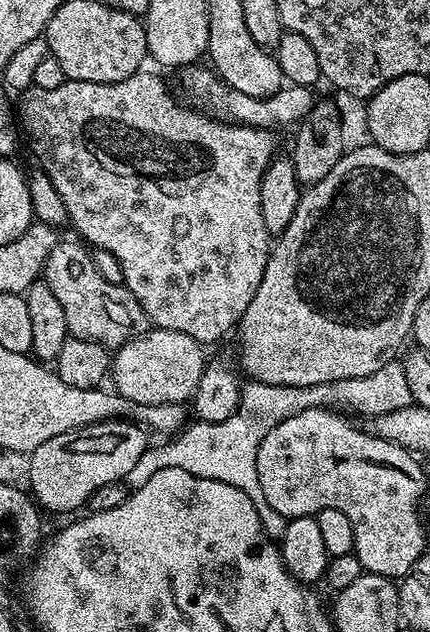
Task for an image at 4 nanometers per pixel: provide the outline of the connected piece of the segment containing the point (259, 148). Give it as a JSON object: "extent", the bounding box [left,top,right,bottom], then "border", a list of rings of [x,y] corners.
{"extent":[19,72,277,343],"border":[[[145,72],[132,73],[119,83],[87,83],[66,79],[59,87],[55,87],[55,91],[30,87],[20,94],[19,125],[24,136],[25,133],[29,136],[29,145],[41,164],[38,165],[40,172],[48,173],[55,191],[59,191],[59,199],[63,199],[63,207],[67,207],[68,224],[77,228],[78,238],[84,239],[90,246],[98,245],[103,252],[110,253],[117,260],[121,268],[120,280],[131,291],[131,295],[135,295],[139,307],[143,307],[150,322],[158,329],[182,332],[200,343],[217,341],[229,332],[230,336],[240,326],[241,317],[247,307],[251,307],[251,299],[255,299],[255,291],[259,291],[259,283],[263,279],[271,248],[271,235],[263,223],[261,180],[267,167],[275,160],[273,152],[277,149],[277,141],[268,129],[219,121],[188,104],[180,105],[173,98],[172,91],[165,86],[163,78]]]}

